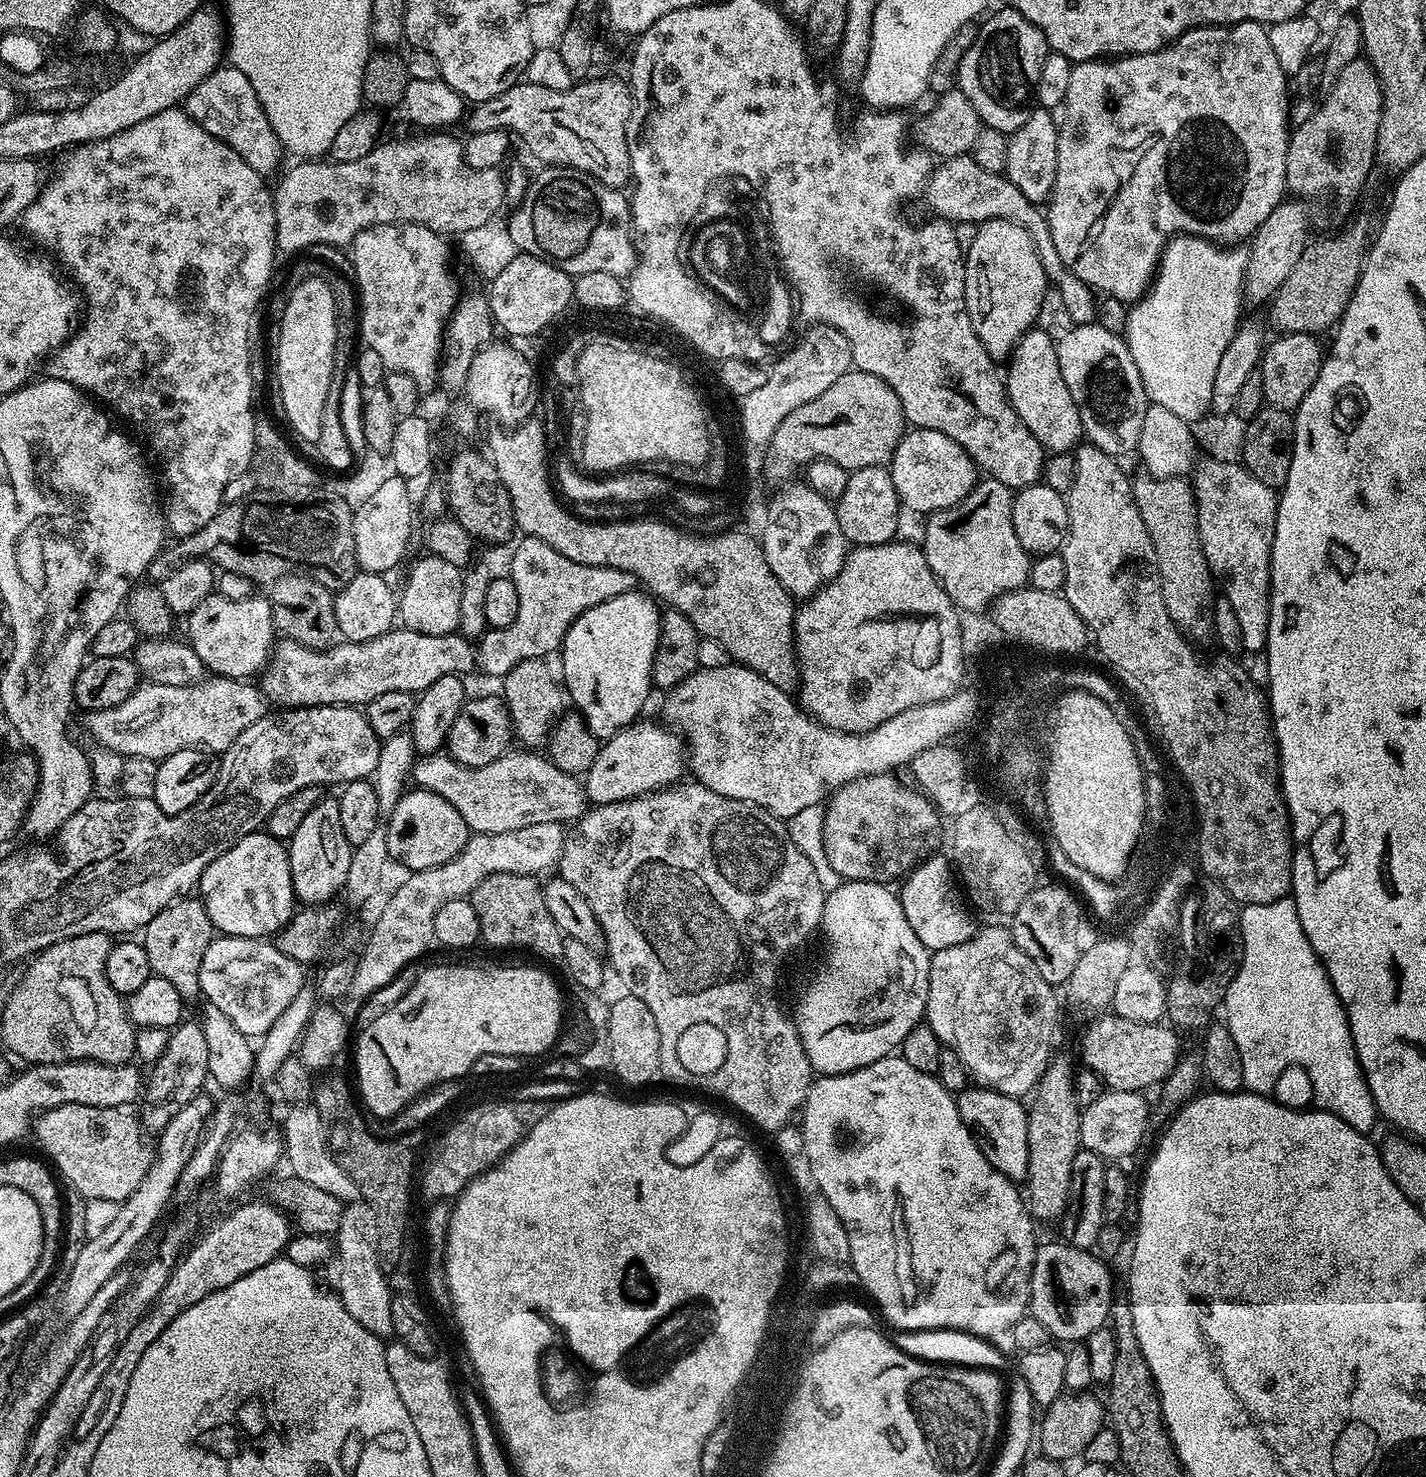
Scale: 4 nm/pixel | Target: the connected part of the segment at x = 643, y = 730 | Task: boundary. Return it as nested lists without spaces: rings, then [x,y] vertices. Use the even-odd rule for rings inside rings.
[[[637,719],[627,728],[620,729],[597,747],[596,755],[592,757],[591,764],[582,776],[584,794],[593,805],[645,796],[648,792],[655,792],[658,788],[666,788],[677,783],[683,777],[680,775],[686,772],[686,745],[683,739],[671,727],[663,723],[651,724],[644,719]]]

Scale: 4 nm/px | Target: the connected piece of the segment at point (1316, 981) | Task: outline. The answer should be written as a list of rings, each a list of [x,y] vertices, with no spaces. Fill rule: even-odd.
[[[1290,896],[1275,900],[1270,903],[1256,903],[1245,905],[1238,914],[1238,927],[1241,938],[1241,960],[1237,965],[1236,973],[1232,977],[1231,982],[1224,989],[1224,997],[1221,1000],[1220,1012],[1223,1012],[1222,1022],[1230,1031],[1230,1036],[1237,1043],[1239,1058],[1242,1061],[1242,1080],[1244,1088],[1249,1092],[1258,1093],[1260,1095],[1269,1095],[1275,1082],[1286,1070],[1289,1065],[1298,1065],[1306,1070],[1313,1084],[1313,1103],[1335,1116],[1342,1118],[1348,1125],[1354,1126],[1359,1132],[1365,1134],[1371,1133],[1371,1128],[1378,1121],[1378,1113],[1376,1111],[1376,1103],[1372,1097],[1368,1082],[1364,1077],[1364,1072],[1361,1070],[1360,1060],[1357,1058],[1356,1048],[1353,1045],[1353,1036],[1350,1034],[1348,1015],[1345,1013],[1345,1008],[1341,1004],[1341,1000],[1337,997],[1337,992],[1333,988],[1333,984],[1329,980],[1328,972],[1324,968],[1324,964],[1317,958],[1316,952],[1310,946],[1309,939],[1305,936],[1305,931],[1302,930],[1301,922],[1298,919],[1297,906]]]

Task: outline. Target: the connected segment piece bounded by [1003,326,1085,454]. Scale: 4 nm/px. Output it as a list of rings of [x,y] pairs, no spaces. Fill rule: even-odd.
[[[1040,326],[1033,327],[1012,349],[1008,366],[1008,376],[1006,372],[1003,377],[1008,401],[1018,418],[1022,418],[1026,430],[1030,430],[1030,434],[1034,434],[1049,453],[1071,453],[1085,439],[1084,427],[1080,408],[1070,390],[1066,390],[1053,337],[1048,337]]]

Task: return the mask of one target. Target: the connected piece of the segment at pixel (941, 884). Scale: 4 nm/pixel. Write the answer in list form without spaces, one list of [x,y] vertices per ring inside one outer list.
[[[940,854],[929,856],[923,864],[918,865],[913,872],[908,873],[906,879],[898,888],[902,910],[906,914],[906,922],[910,922],[910,927],[914,929],[914,934],[918,934],[918,942],[922,942],[925,948],[929,950],[956,946],[972,938],[978,931],[977,925],[972,925],[971,914],[973,915],[973,913],[970,911],[969,905],[958,887],[953,865],[945,857],[944,860],[940,857]]]

